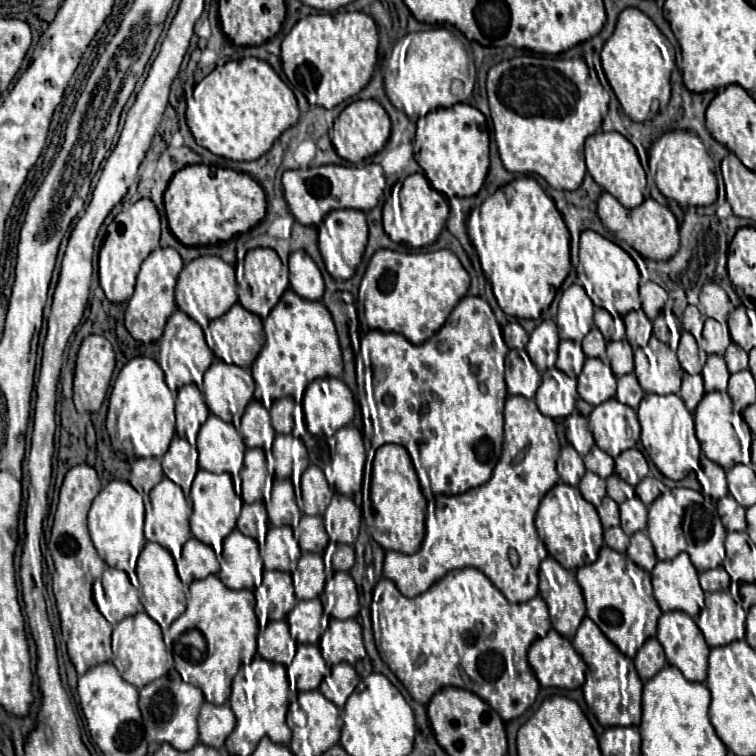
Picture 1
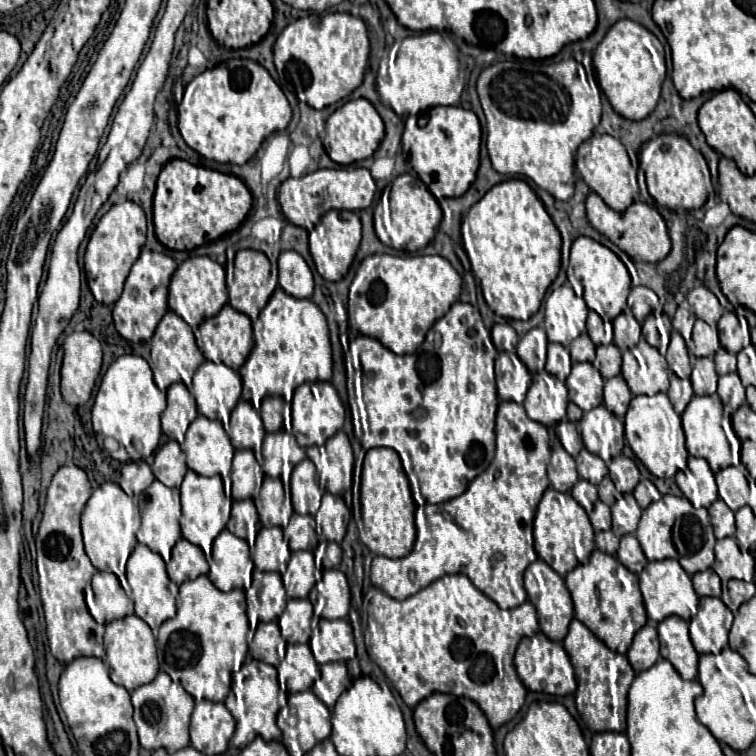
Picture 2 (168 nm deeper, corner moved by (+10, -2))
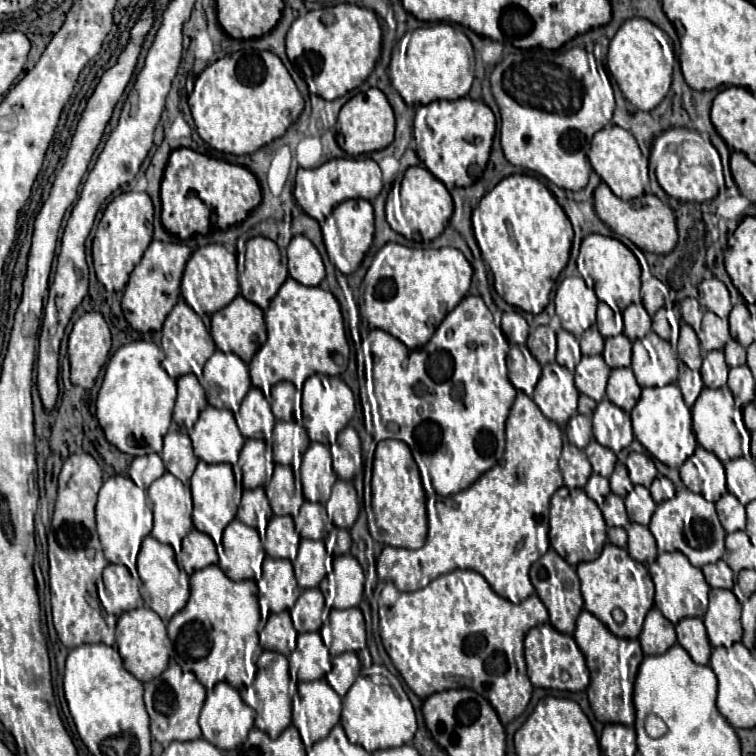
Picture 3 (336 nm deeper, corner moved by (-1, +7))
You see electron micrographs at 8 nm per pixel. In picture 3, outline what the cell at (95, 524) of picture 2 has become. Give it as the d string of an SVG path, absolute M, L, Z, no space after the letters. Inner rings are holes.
M113 475L109 477L97 499L97 533L103 545L103 555L109 563L131 565L137 559L141 549L141 541L151 533L153 527L153 511L149 505L145 489L137 487L129 477Z

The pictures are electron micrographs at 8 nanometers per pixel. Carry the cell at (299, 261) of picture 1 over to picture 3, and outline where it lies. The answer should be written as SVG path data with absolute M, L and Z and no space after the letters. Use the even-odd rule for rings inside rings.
M295 235L287 247L289 275L301 285L315 287L325 279L325 267L319 251L303 235Z

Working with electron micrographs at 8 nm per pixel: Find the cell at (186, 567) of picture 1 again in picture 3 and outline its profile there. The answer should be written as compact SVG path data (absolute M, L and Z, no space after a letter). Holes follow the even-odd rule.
M191 529L182 540L181 566L190 576L207 565L217 565L215 543L209 535Z

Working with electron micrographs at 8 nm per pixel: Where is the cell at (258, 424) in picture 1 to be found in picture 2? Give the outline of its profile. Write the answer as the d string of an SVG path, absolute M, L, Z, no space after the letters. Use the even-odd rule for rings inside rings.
M238 402L238 406L232 410L228 436L236 450L260 448L262 438L266 436L266 430L262 426L260 414L248 402Z

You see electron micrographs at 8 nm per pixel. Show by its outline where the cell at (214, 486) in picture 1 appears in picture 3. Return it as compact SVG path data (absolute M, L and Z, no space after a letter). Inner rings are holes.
M199 461L195 473L191 477L191 493L193 500L192 521L197 531L207 533L215 543L221 541L223 529L235 519L237 499L235 499L235 479L231 465L207 464Z

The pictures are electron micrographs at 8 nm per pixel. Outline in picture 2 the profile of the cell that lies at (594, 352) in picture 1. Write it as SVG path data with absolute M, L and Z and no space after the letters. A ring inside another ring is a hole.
M586 332L580 334L580 338L576 338L576 342L572 342L570 356L572 356L572 362L594 362L596 346Z

